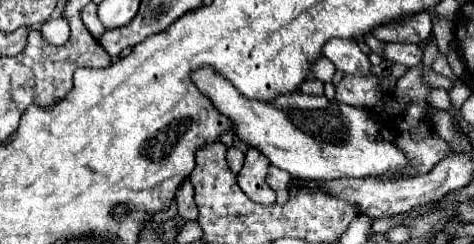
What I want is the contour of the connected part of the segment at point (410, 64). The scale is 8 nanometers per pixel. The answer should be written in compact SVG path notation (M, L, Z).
M384 44L386 58L406 68L414 68L422 64L422 48L418 44Z

